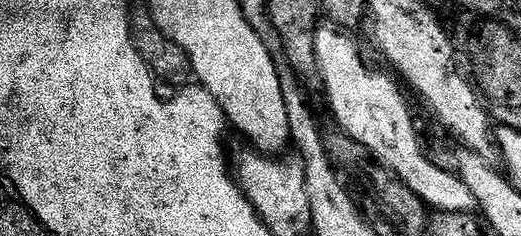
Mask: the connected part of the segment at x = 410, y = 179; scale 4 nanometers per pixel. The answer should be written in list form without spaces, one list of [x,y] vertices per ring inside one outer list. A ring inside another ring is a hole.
[[[336,27],[324,28],[316,30],[317,64],[321,76],[324,75],[328,99],[336,115],[335,124],[367,149],[385,169],[395,173],[414,195],[424,200],[425,205],[441,213],[471,214],[477,204],[470,187],[466,187],[460,176],[447,174],[432,165],[431,156],[424,154],[412,109],[404,98],[405,90],[398,84],[397,78],[371,69],[364,62],[352,35]]]

